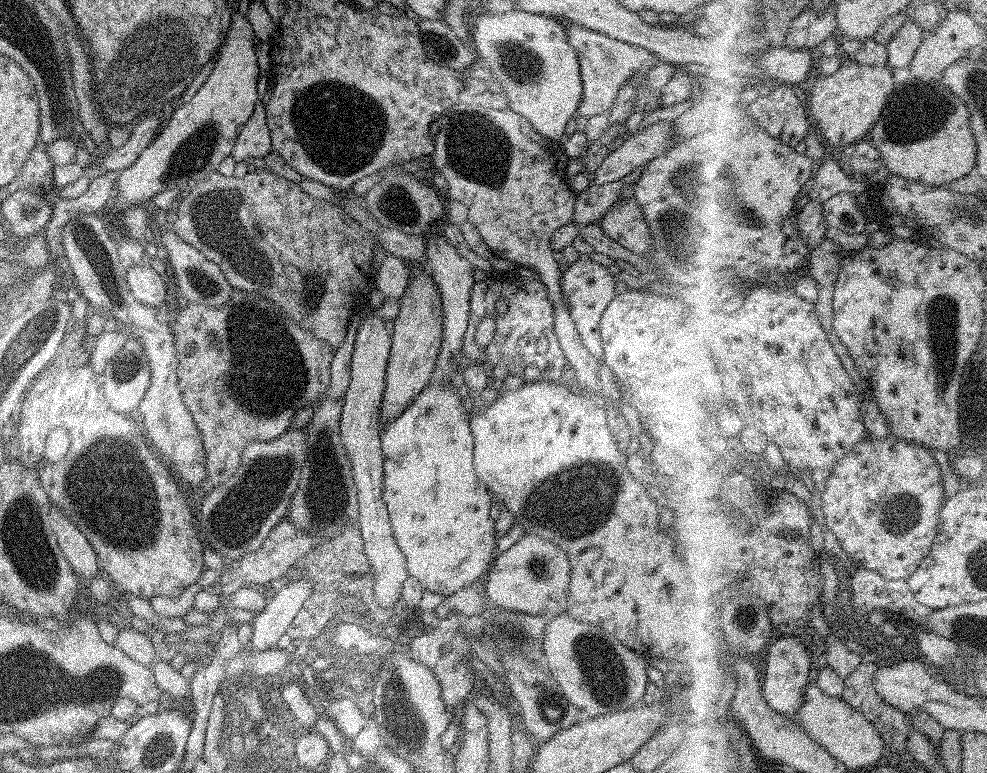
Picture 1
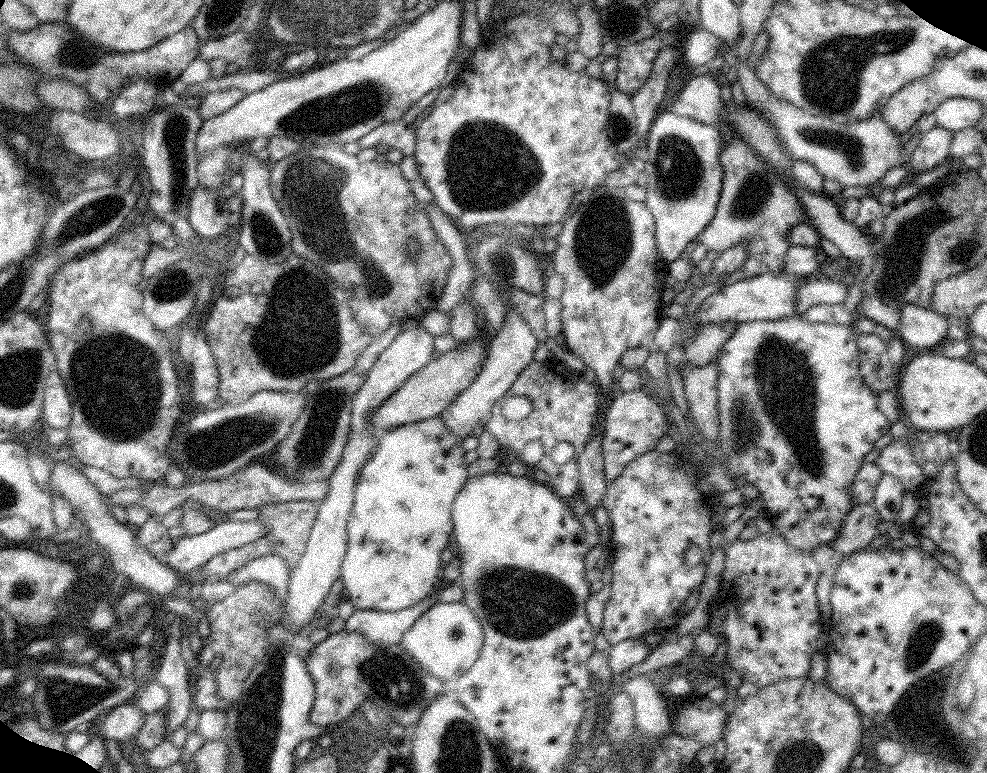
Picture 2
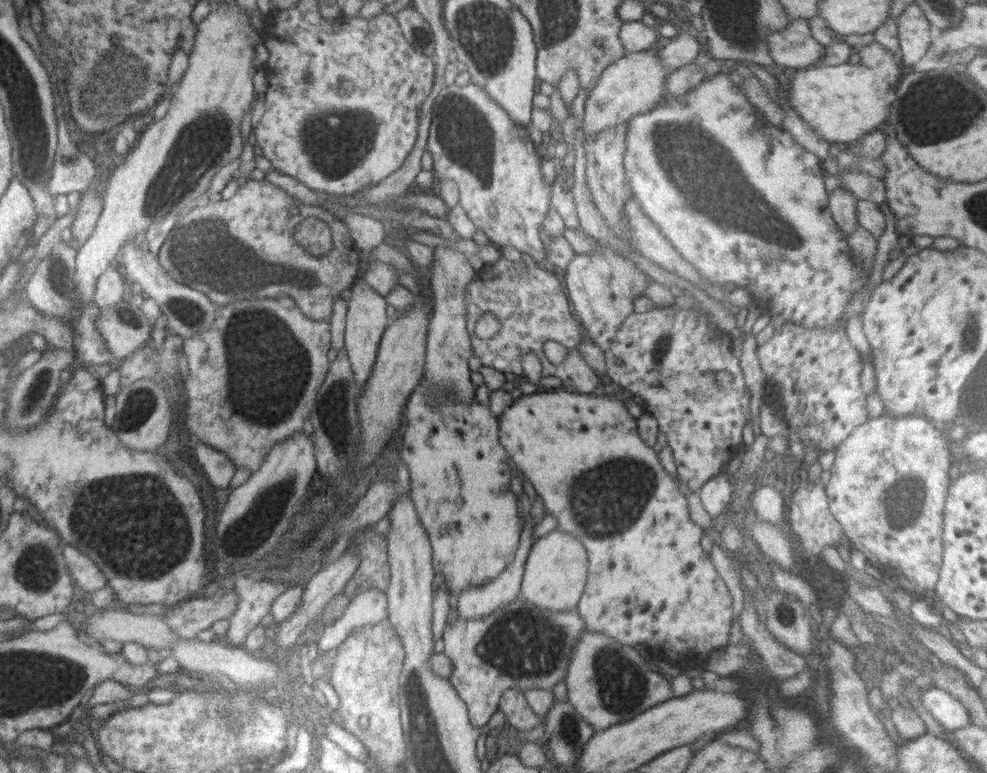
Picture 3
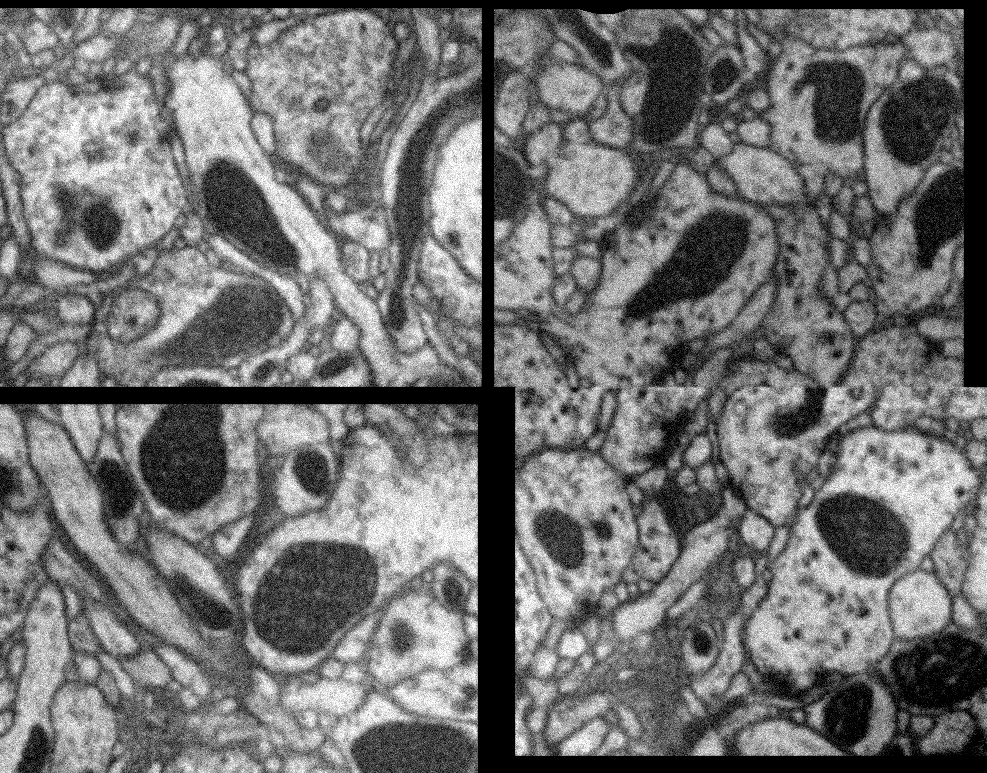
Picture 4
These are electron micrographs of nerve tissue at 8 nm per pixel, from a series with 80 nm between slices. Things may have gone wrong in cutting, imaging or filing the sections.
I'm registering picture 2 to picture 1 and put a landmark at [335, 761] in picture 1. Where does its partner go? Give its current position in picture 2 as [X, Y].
[177, 720]

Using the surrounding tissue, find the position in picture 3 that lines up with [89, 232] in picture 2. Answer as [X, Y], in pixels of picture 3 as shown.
[36, 413]

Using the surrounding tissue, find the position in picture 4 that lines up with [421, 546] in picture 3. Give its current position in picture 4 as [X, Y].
[36, 618]

